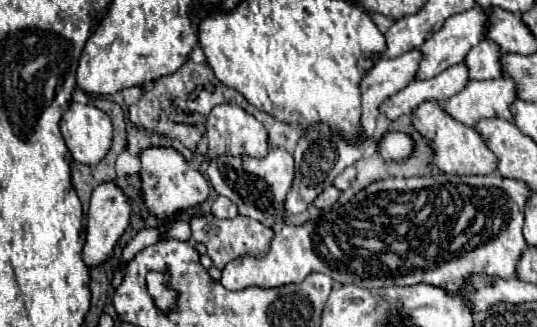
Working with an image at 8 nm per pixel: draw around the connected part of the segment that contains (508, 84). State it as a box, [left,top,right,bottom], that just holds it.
[444,75,516,125]

